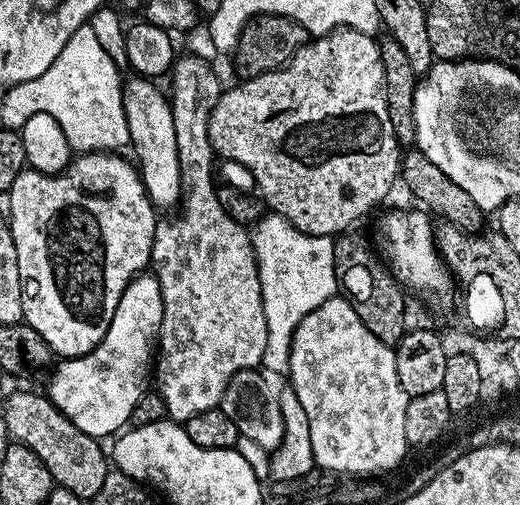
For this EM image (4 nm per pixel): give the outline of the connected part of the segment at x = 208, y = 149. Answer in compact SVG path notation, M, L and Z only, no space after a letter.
M182 54L175 59L168 76L168 99L176 130L176 155L180 157L182 213L175 220L159 219L155 223L150 264L153 276L160 282L160 298L164 302L156 341L156 390L164 398L167 417L175 422L184 422L198 412L219 407L231 378L238 372L248 372L261 365L268 337L251 233L247 225L233 220L228 210L220 206L218 188L214 184L216 153L208 138L208 118L224 91L224 83L214 73L214 66L209 60Z

